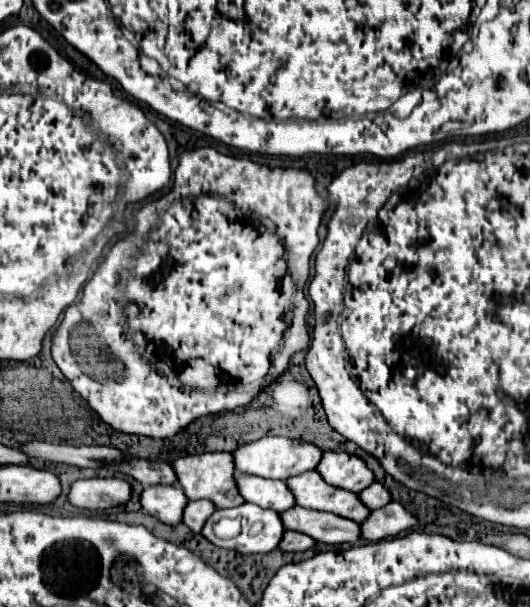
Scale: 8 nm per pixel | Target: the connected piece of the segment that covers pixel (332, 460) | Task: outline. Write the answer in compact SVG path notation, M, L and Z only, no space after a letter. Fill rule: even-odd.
M324 452L316 470L328 484L350 492L360 492L376 480L368 464L348 452Z

